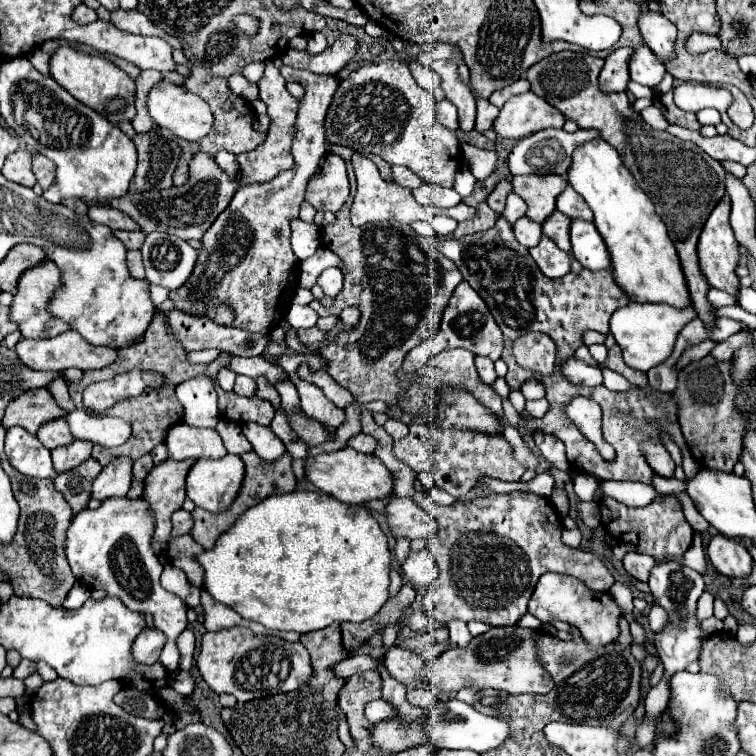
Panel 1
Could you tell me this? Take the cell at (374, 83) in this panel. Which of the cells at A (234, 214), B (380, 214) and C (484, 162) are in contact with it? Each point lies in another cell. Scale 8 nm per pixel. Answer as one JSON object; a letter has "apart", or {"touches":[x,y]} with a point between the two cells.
{"A":{"touches":[326,111]},"B":{"touches":[361,153]},"C":{"touches":[461,154]}}

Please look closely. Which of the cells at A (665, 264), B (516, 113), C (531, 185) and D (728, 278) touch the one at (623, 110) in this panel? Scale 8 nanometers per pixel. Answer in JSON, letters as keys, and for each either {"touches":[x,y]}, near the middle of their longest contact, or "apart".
{"A":{"touches":[655,211]},"B":{"touches":[548,103]},"C":"apart","D":{"touches":[697,243]}}

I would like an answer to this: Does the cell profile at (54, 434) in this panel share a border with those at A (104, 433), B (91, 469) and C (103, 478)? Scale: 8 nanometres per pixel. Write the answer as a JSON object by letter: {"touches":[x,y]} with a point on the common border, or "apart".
{"A":{"touches":[69,428]},"B":"apart","C":"apart"}

